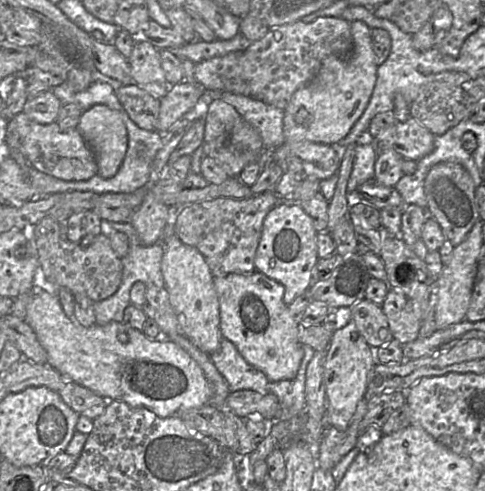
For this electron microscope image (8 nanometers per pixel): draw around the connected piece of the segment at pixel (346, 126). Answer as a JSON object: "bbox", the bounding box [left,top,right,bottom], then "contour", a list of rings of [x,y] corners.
{"bbox":[283,21,377,146],"contour":[[[363,21],[350,23],[353,49],[346,59],[327,57],[315,78],[291,97],[283,115],[284,144],[302,141],[335,146],[350,133],[365,111],[376,82],[377,64],[370,28]]]}

